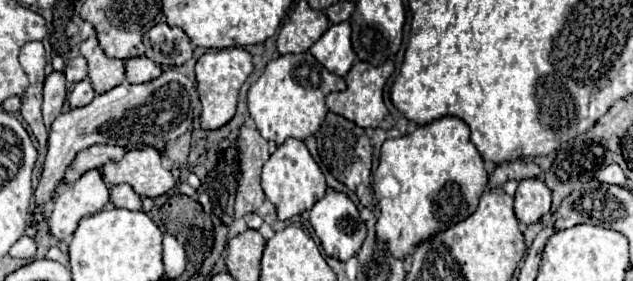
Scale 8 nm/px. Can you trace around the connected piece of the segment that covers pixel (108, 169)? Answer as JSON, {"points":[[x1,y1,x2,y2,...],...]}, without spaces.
{"points":[[154,147,128,151,120,161,102,167,106,185,128,183,140,197,160,197,174,187,174,177,162,167,160,151]]}

